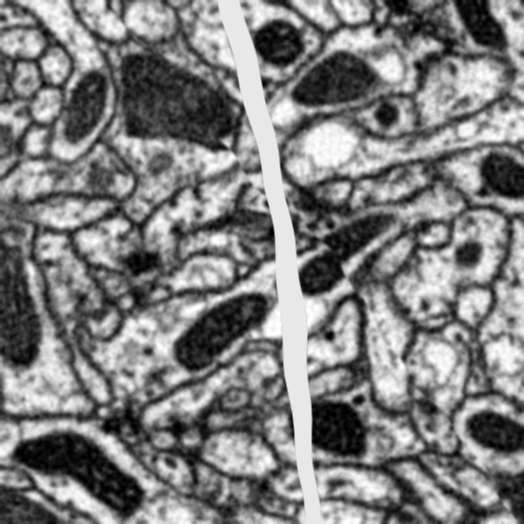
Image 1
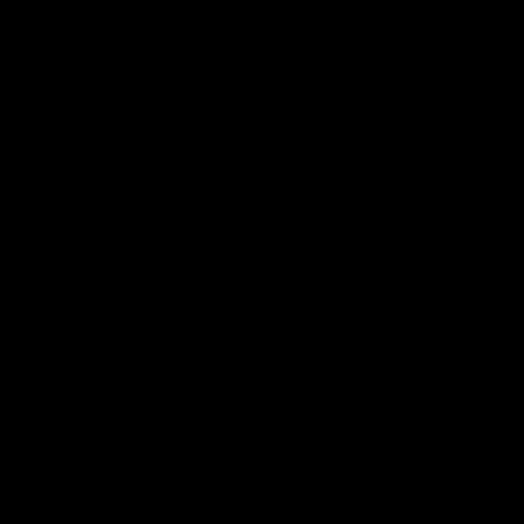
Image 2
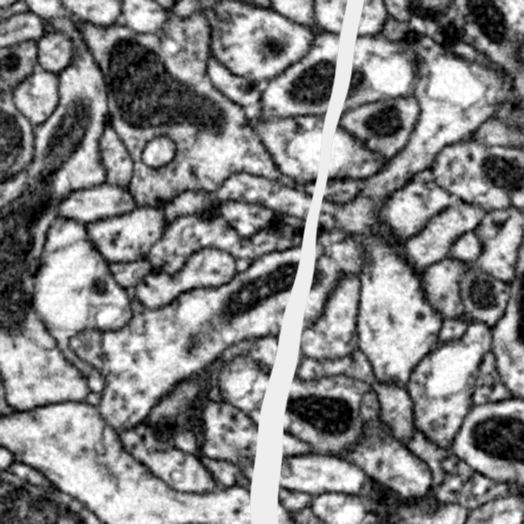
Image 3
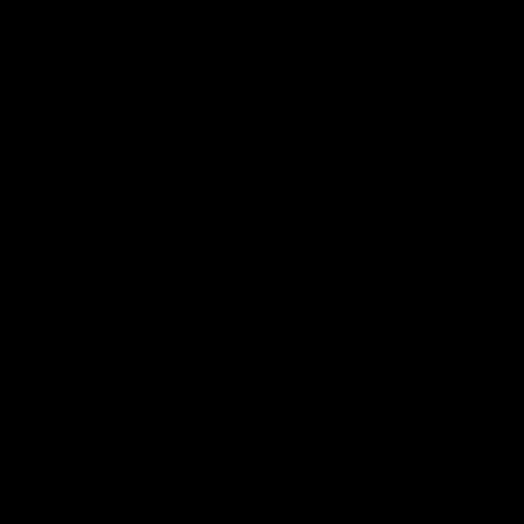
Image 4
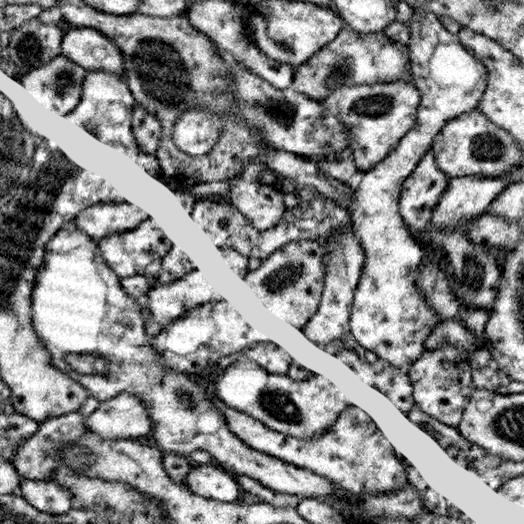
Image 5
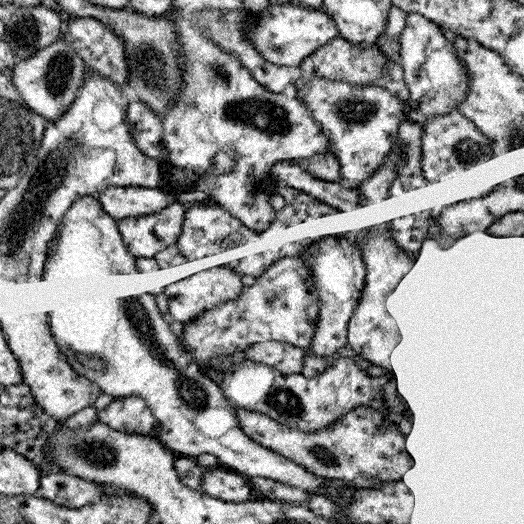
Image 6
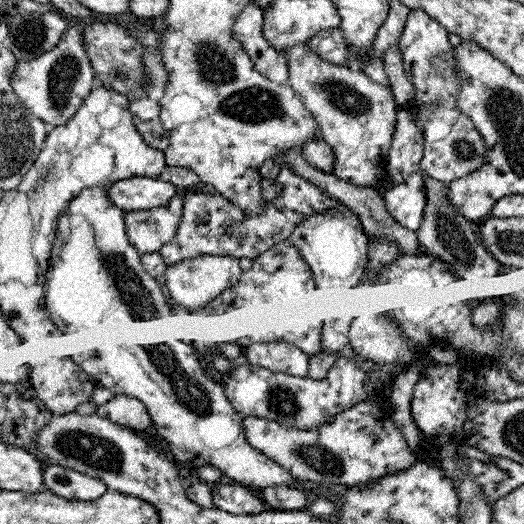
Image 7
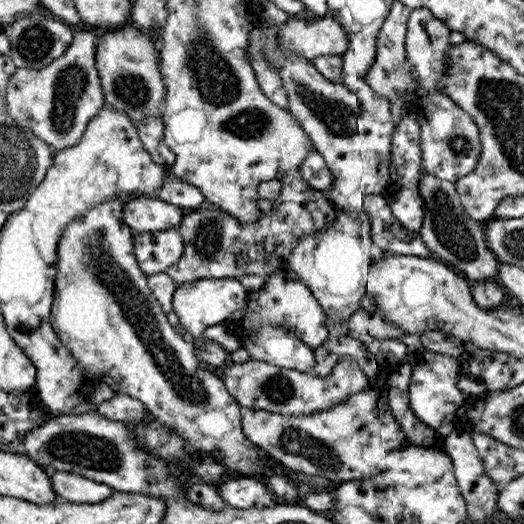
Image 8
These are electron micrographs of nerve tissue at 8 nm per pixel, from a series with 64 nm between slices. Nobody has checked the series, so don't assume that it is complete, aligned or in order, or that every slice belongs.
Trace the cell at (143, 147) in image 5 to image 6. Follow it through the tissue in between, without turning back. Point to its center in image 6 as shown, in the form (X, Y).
(143, 123)

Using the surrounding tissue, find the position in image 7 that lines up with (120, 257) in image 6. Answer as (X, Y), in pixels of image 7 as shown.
(120, 253)

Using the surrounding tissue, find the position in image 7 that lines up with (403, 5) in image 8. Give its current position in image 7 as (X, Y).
(402, 2)

